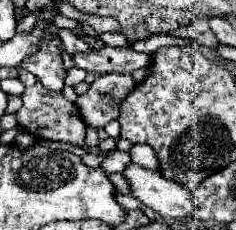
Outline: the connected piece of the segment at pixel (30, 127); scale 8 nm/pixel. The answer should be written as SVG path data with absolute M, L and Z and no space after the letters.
M27 70L19 72L19 80L23 82L25 92L21 94L23 106L17 112L17 126L23 128L25 132L33 134L35 138L61 140L61 142L71 142L71 144L83 146L85 122L83 122L77 106L73 102L69 102L61 92L51 92L51 90L43 88L41 82L37 82L37 78L31 72L27 72Z

